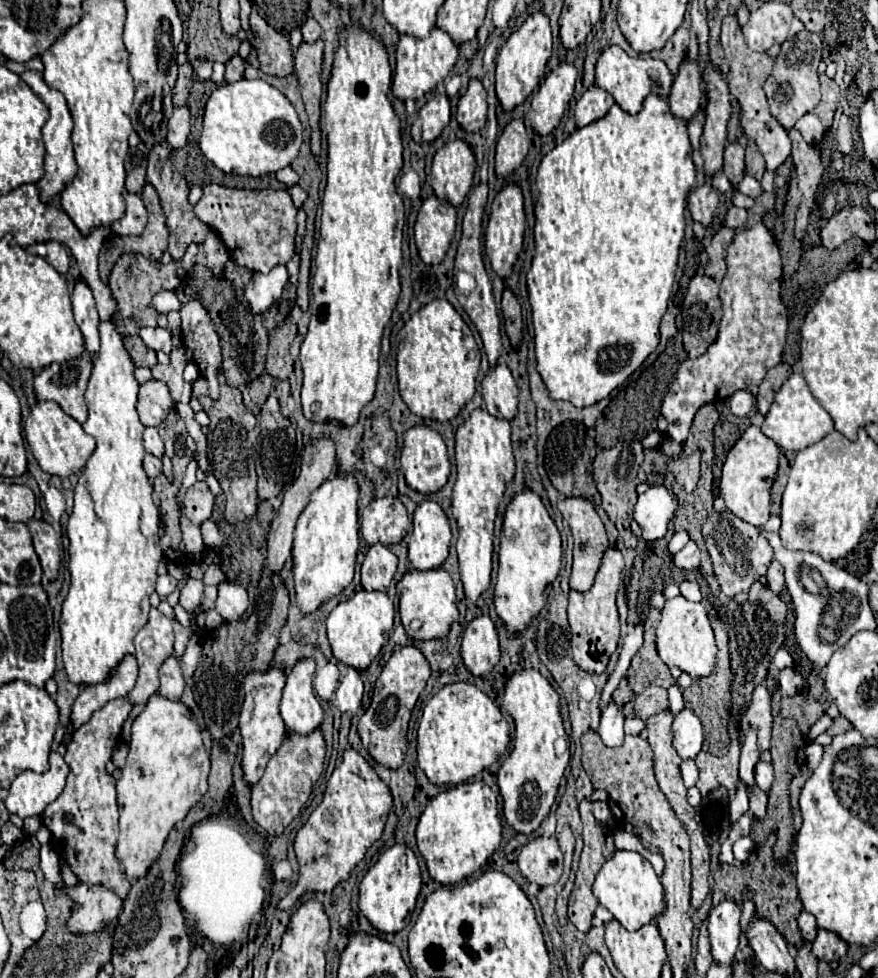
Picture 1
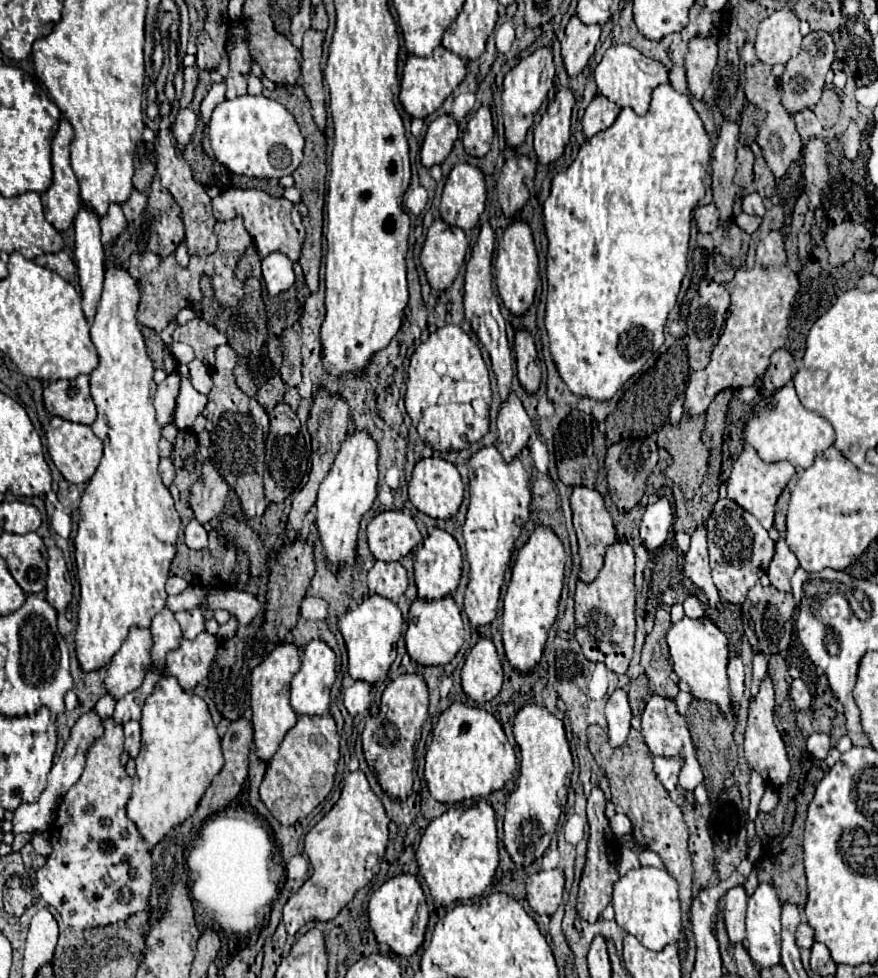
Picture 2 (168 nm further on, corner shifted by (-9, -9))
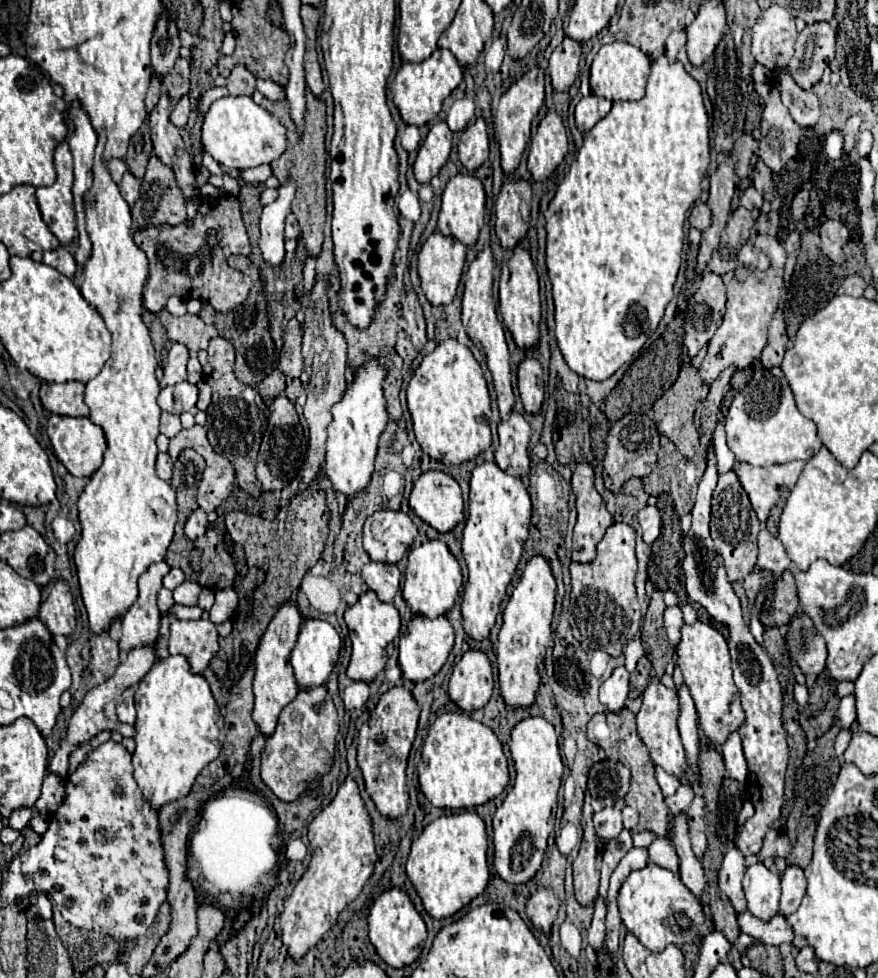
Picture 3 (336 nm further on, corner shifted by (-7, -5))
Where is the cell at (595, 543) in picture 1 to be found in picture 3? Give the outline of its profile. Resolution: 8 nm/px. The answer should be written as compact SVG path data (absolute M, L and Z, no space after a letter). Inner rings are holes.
M580 461L574 465L574 473L572 473L572 493L576 495L576 509L578 509L578 519L574 525L574 541L572 541L572 561L578 563L590 563L594 561L596 555L596 545L600 543L602 535L606 533L606 529L610 527L610 523L614 521L612 515L608 513L600 493L594 487L594 469L590 463Z

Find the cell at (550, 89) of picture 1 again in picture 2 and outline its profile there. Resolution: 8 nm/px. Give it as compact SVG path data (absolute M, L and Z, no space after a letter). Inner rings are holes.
M560 89L554 101L548 103L546 117L534 127L534 151L540 163L550 163L564 153L570 139L570 117L576 105L576 95L572 89Z

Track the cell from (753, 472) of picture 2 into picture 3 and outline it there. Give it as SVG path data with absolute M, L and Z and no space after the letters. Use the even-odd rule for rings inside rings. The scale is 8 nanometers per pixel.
M790 461L784 465L754 467L748 463L736 463L736 475L746 489L752 507L764 523L770 515L770 509L780 499L784 489L792 489L804 469L804 461Z

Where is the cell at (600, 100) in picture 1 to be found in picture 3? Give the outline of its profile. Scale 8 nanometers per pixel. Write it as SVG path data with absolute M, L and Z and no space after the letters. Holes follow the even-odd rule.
M590 95L586 99L580 99L580 103L576 105L576 127L580 129L580 133L588 133L612 107L612 101L606 101L598 95Z

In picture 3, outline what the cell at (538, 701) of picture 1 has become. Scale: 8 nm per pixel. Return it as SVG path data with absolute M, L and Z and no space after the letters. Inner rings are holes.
M526 717L512 729L510 755L514 759L516 779L502 807L494 813L494 871L506 883L528 883L542 865L548 835L554 829L554 809L562 779L562 759L558 735L544 717Z

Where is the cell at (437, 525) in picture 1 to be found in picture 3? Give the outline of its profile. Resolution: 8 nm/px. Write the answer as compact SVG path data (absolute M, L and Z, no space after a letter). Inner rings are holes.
M428 541L426 545L420 545L418 549L414 549L414 553L408 555L408 569L404 577L402 597L410 607L412 615L426 615L426 619L446 615L458 599L460 587L462 587L462 569L456 557L448 551L448 547L442 541Z

